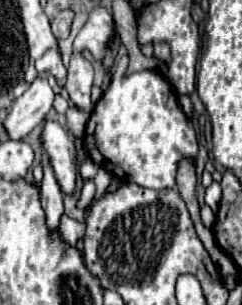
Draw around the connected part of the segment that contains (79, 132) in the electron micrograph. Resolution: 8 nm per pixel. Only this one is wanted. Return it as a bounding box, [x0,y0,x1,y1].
[67,106,88,138]

